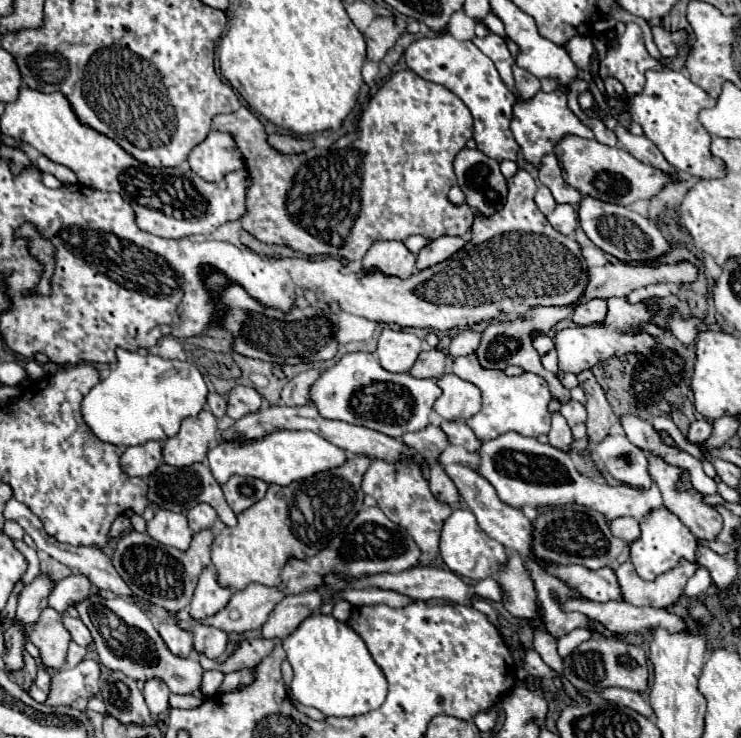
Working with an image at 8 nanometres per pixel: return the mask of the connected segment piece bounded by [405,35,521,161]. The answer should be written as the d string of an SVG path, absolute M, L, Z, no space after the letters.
M451 35L425 37L409 45L409 49L405 51L405 63L411 71L415 71L425 81L439 83L449 91L453 91L469 107L475 121L473 139L477 141L479 151L483 151L487 157L493 157L497 161L517 159L521 149L515 143L513 133L509 129L515 95L503 85L495 65L491 65L491 59L485 53L479 53L473 41L459 41L453 39Z

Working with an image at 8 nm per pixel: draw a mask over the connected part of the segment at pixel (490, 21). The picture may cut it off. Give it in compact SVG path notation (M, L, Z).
M489 13L489 15L483 17L483 19L475 19L475 21L481 21L481 23L491 31L491 33L505 37L505 27L503 27L503 23L501 23L493 13Z

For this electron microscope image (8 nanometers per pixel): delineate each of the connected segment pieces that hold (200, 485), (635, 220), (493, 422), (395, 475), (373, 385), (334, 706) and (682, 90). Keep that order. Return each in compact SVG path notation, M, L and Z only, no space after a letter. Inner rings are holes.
M163 463L163 465L157 467L155 473L151 473L147 477L147 485L149 485L147 499L149 499L151 505L157 505L157 507L167 509L167 511L175 511L175 513L187 513L187 509L191 509L195 503L205 501L219 513L219 519L227 527L235 527L237 525L237 517L231 511L231 507L227 505L219 483L213 479L209 467L203 465L203 463L193 463L189 467L171 467L171 465Z
M583 197L579 205L579 225L599 249L625 263L655 261L657 257L669 253L669 243L655 227L655 223L651 223L647 217L641 217L639 213L629 211L623 205L613 205L593 197Z
M473 353L465 355L465 357L455 357L453 373L457 377L477 385L483 393L481 411L477 415L473 415L471 419L467 419L467 425L481 441L491 441L507 431L517 431L525 437L539 437L541 433L549 433L551 413L549 413L547 405L551 401L551 391L549 391L545 379L541 379L539 375L523 373L521 377L507 377L503 371L483 369Z
M371 461L367 473L363 475L361 489L365 495L371 495L379 509L397 525L405 527L407 533L411 533L415 545L419 545L421 557L419 565L431 565L435 557L439 555L439 537L445 519L453 513L451 505L441 505L435 501L433 493L429 491L429 485L421 473L421 467L417 463L397 461L395 465L387 461ZM443 515L443 517L441 517Z
M347 353L343 359L321 373L311 387L311 399L325 419L339 419L363 425L399 439L407 431L419 431L429 425L429 413L439 399L439 385L433 379L415 379L409 373L385 371L373 353Z
M331 615L307 617L295 633L283 639L283 649L293 665L291 691L299 703L317 707L333 717L355 717L383 705L387 697L383 671L373 661L363 639Z
M659 69L659 71L647 71L647 81L643 87L643 93L629 95L631 103L631 117L635 123L639 123L645 131L645 135L659 147L663 157L677 169L691 173L699 179L717 179L723 177L723 161L715 159L709 151L711 135L705 131L705 127L699 123L697 115L705 107L713 107L715 99L709 97L701 87L697 87L691 79L687 79L683 73L673 69Z

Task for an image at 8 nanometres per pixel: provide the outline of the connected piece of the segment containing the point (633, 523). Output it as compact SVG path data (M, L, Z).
M617 517L609 521L609 529L615 537L631 543L639 539L639 521L633 517Z

